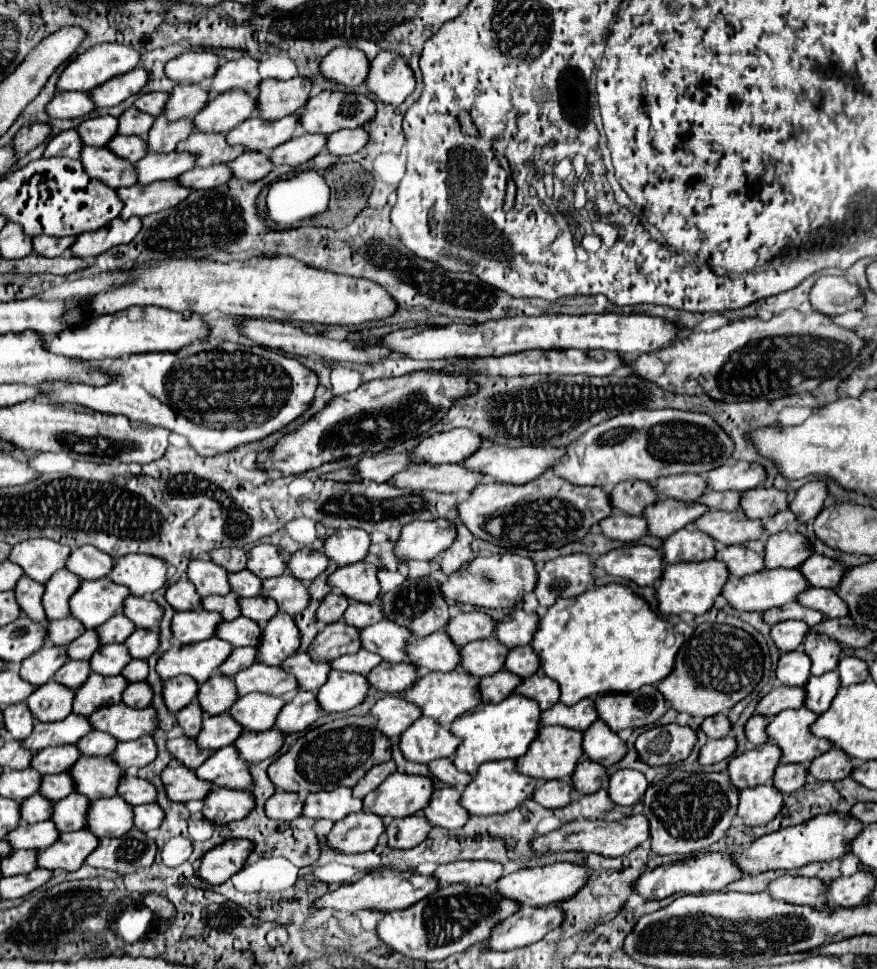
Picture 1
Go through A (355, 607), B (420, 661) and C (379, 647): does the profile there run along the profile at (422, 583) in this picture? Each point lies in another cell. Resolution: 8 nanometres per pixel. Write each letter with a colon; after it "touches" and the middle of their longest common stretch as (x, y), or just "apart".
A: touches (383, 610)
B: touches (428, 634)
C: touches (401, 624)

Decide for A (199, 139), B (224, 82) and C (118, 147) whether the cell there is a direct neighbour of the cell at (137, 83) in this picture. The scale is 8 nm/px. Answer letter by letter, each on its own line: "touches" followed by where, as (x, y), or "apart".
A: apart
B: apart
C: apart

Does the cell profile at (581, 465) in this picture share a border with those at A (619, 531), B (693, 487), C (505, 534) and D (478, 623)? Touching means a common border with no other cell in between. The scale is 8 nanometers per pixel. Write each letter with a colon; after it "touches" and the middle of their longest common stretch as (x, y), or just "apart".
A: apart
B: touches (678, 473)
C: touches (578, 484)
D: apart

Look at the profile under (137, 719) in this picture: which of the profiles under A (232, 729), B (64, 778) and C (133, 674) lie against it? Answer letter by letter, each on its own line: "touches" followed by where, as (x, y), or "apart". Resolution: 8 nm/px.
A: apart
B: apart
C: apart

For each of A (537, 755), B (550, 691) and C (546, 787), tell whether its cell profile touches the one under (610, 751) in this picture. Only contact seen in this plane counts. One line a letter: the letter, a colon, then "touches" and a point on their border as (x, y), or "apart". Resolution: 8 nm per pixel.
A: touches (582, 743)
B: apart
C: apart

